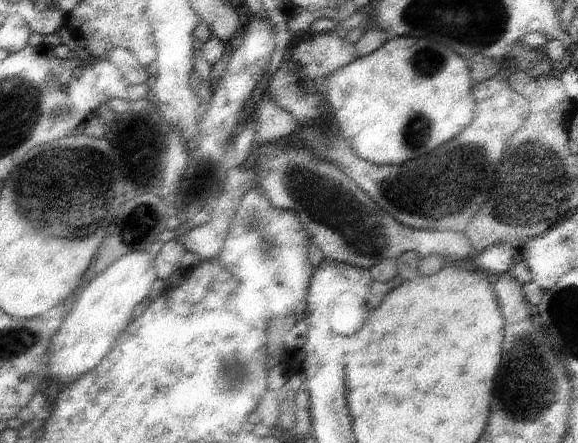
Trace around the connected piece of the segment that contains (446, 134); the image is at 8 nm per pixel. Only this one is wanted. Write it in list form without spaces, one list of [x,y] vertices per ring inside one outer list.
[[[391,35],[377,51],[357,57],[353,63],[337,69],[327,79],[327,95],[341,129],[341,139],[345,139],[361,159],[387,167],[403,165],[409,159],[427,155],[445,141],[449,143],[463,133],[471,125],[477,109],[473,85],[475,81],[469,63],[451,47],[429,39]]]

